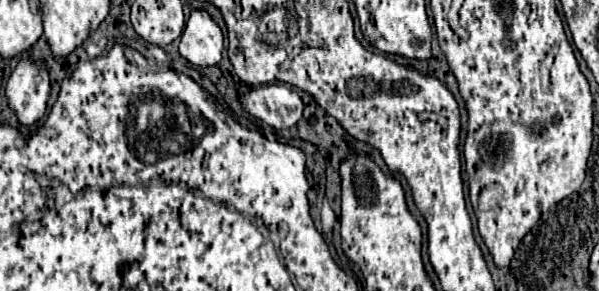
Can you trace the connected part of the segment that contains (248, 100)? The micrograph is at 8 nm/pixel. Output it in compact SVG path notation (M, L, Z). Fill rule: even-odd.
M281 83L251 89L249 93L239 95L239 101L253 117L275 129L289 129L303 115L299 93Z

